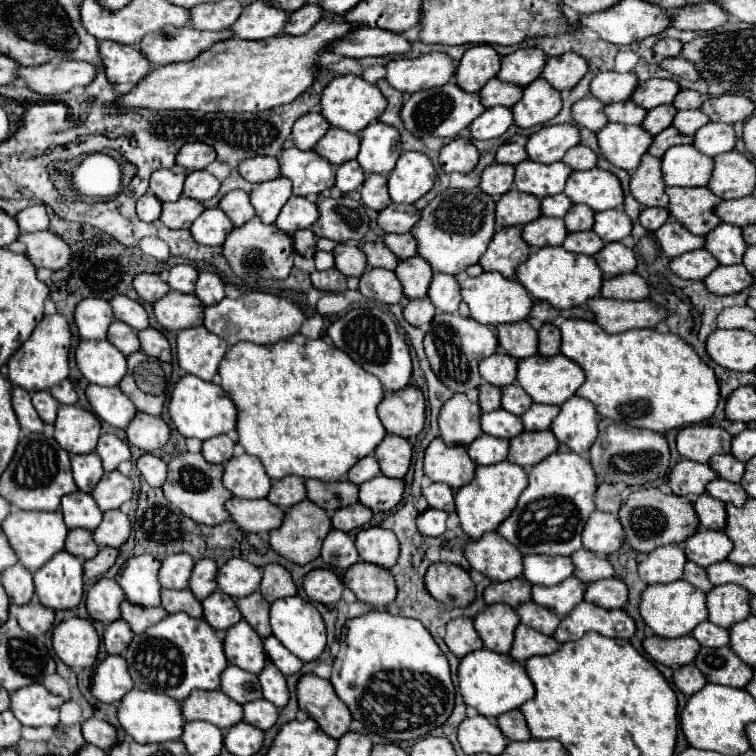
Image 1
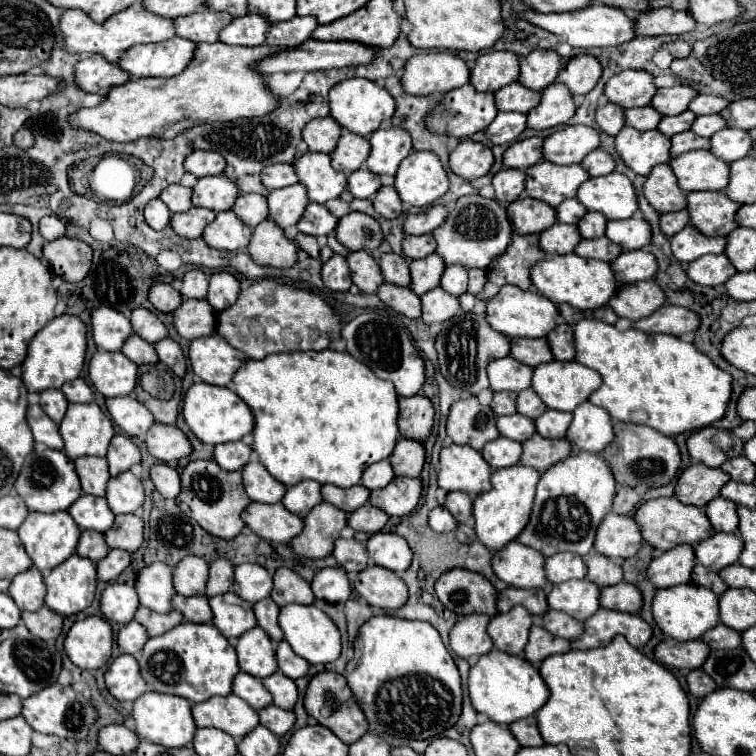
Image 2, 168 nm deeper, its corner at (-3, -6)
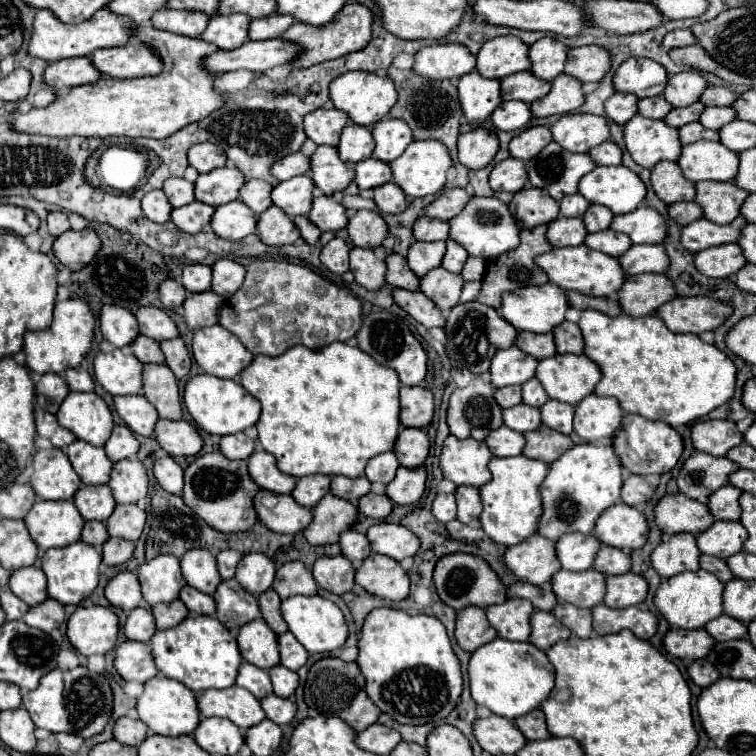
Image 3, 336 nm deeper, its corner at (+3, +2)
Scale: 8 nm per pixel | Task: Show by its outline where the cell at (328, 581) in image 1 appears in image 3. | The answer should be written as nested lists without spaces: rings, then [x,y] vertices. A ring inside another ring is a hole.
[[[343,555],[321,557],[313,565],[313,577],[319,587],[323,587],[335,595],[343,595],[343,593],[351,591],[351,587],[355,583],[355,567]]]

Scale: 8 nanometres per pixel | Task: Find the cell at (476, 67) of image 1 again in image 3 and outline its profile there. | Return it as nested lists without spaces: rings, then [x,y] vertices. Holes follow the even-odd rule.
[[[513,35],[489,39],[477,53],[477,71],[487,79],[503,79],[527,69],[531,69],[529,45]]]

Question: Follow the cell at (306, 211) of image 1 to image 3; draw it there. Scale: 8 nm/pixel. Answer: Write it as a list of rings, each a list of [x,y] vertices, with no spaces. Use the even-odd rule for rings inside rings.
[[[329,195],[313,199],[313,209],[309,213],[309,219],[323,231],[341,231],[347,227],[349,221],[347,209]]]

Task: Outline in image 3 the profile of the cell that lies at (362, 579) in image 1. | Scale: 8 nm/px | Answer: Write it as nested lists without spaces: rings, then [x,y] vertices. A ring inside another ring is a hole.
[[[373,553],[363,561],[357,569],[355,581],[371,595],[389,601],[403,601],[409,595],[407,571],[395,559],[379,553]]]

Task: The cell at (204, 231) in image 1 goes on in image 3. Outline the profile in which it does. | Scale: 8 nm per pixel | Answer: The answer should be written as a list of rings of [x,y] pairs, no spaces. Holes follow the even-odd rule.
[[[233,201],[217,207],[215,217],[209,225],[219,237],[229,241],[239,241],[257,229],[257,215],[243,201]]]

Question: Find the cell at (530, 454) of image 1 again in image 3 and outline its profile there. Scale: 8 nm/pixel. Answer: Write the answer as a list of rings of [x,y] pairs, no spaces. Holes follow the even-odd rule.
[[[541,425],[539,429],[525,433],[527,445],[523,449],[523,455],[531,459],[541,459],[545,463],[553,463],[559,459],[567,449],[573,447],[573,441],[569,435],[563,435],[551,427]]]

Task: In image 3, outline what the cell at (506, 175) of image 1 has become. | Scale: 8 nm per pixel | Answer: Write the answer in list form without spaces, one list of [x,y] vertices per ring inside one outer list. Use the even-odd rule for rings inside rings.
[[[515,157],[497,163],[489,175],[489,185],[493,191],[521,191],[527,185],[525,163]]]

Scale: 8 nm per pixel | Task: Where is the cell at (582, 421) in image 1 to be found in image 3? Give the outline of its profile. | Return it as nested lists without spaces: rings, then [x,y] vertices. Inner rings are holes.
[[[589,395],[575,407],[573,431],[585,441],[611,437],[621,425],[623,411],[617,399]]]

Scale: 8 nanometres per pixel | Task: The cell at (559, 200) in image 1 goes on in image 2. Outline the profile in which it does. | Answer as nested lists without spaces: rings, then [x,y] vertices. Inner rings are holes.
[[[565,199],[555,211],[557,211],[557,221],[561,223],[577,223],[587,213],[587,209],[577,199]]]

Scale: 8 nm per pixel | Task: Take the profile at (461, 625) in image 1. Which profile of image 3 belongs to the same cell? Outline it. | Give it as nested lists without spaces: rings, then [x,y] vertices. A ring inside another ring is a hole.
[[[465,607],[457,613],[457,643],[461,649],[473,653],[477,647],[493,641],[497,631],[489,625],[485,617],[485,609],[481,607]]]

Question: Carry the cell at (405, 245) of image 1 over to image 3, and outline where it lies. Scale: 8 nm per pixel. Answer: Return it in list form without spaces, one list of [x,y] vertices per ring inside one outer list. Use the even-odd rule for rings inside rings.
[[[419,217],[413,227],[413,235],[417,241],[439,241],[449,237],[449,223],[431,217]]]

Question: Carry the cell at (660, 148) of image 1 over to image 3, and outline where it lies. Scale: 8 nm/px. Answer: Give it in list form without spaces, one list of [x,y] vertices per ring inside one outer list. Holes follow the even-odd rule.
[[[687,123],[679,129],[679,135],[681,135],[681,143],[683,145],[689,145],[689,143],[695,143],[699,139],[709,139],[709,141],[719,141],[719,133],[717,131],[711,131],[711,129],[705,129],[701,123]]]

